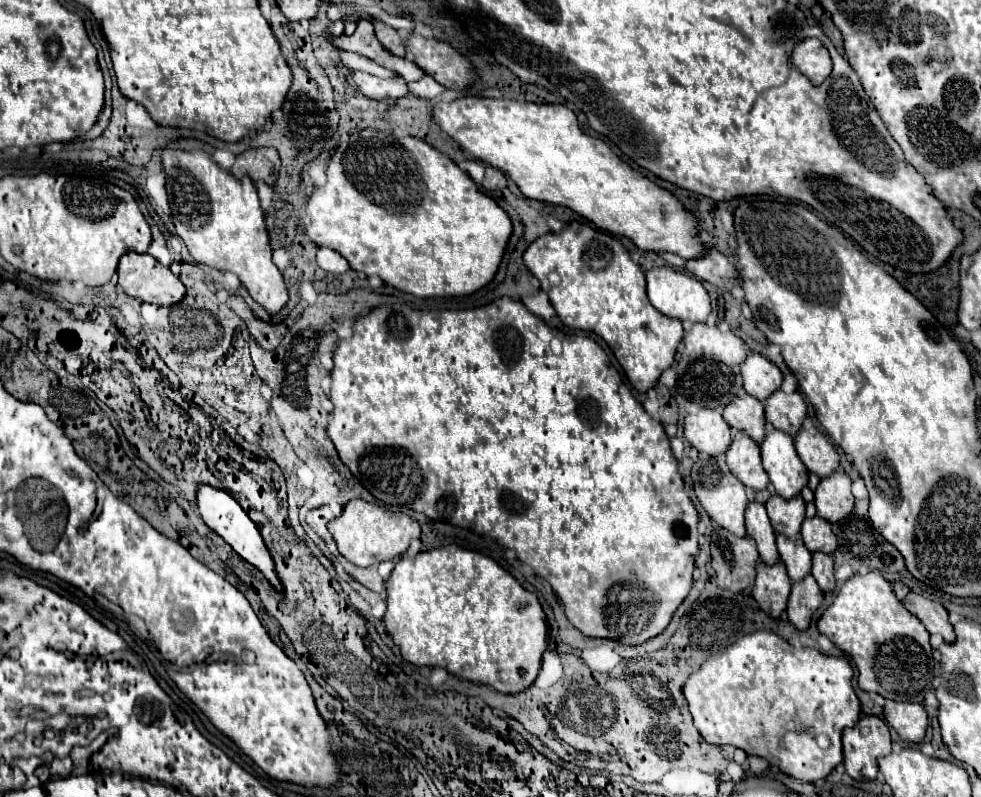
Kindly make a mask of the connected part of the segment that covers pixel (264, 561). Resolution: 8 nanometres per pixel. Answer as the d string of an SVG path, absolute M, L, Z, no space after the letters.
M200 483L198 489L196 489L196 507L198 507L198 513L202 517L202 521L216 533L220 535L242 559L246 559L248 563L252 563L254 567L258 567L264 577L278 589L282 591L280 587L280 581L274 573L274 563L272 563L272 557L260 537L260 531L258 527L250 521L250 517L244 513L244 509L236 503L236 499L232 499L224 489L218 489L218 487L210 487L210 485L204 485Z

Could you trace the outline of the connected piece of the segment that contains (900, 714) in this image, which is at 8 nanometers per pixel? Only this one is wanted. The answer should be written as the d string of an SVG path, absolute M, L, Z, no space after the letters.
M886 701L884 719L888 725L892 725L898 731L898 735L904 741L918 743L924 739L924 733L928 727L928 715L924 705Z

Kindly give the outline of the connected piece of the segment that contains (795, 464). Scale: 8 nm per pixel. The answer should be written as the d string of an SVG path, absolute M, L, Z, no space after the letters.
M784 431L766 433L760 443L762 465L776 489L782 497L794 497L808 483L808 469L800 463L800 457L794 449L794 439Z

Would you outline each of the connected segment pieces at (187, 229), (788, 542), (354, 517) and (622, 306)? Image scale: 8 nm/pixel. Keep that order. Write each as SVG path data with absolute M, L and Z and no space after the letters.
M166 147L166 149L160 149L160 159L162 159L164 173L166 173L166 191L168 191L168 203L170 203L176 233L186 243L194 261L208 265L208 267L216 267L220 271L236 273L240 281L246 285L246 289L250 291L254 301L264 305L268 313L278 313L288 301L288 291L286 291L282 273L272 263L266 215L260 207L260 199L258 199L252 179L248 179L246 175L242 179L236 179L234 175L230 175L230 171L214 163L212 157L202 149L182 151L182 149Z
M776 535L776 545L780 559L786 565L786 571L792 581L800 581L804 575L810 573L812 567L812 553L804 547L804 541L800 537L788 539L786 535Z
M352 499L344 505L344 513L328 523L328 531L332 533L338 551L358 567L370 567L374 563L382 563L394 559L410 547L412 539L420 537L420 525L408 515L394 513L378 503Z
M570 221L560 233L546 233L532 241L524 253L524 263L540 281L542 291L550 297L550 303L554 305L562 323L570 329L594 331L596 335L600 335L614 351L630 385L636 391L646 393L648 389L652 389L660 373L674 363L676 345L682 339L682 323L662 315L652 307L646 295L646 279L640 265L632 261L630 253L616 237L592 225Z

